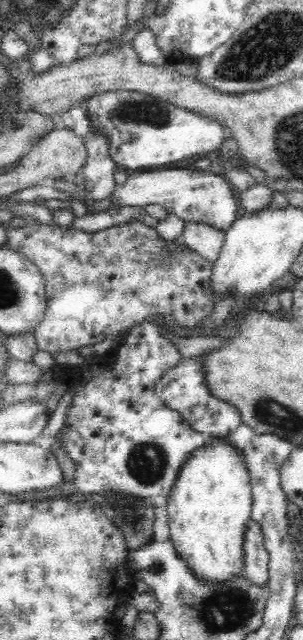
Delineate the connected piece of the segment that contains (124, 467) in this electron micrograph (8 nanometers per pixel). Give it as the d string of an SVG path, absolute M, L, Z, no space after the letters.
M145 320L139 324L135 324L130 328L127 334L123 335L119 339L118 348L114 350L109 357L110 369L104 369L103 372L99 372L97 376L91 376L88 381L83 381L81 386L75 388L75 393L73 394L71 405L69 406L68 412L66 412L66 418L63 422L63 427L60 430L60 446L63 450L66 450L70 459L75 463L75 486L71 490L77 490L77 493L96 493L100 494L101 490L106 490L106 492L115 492L115 495L134 495L140 498L148 498L149 496L169 496L171 494L171 488L174 487L175 480L177 480L180 475L181 468L185 466L187 460L193 456L193 452L201 450L203 446L207 443L203 435L197 432L190 421L185 420L179 411L169 408L157 395L155 392L155 384L157 384L159 378L163 376L167 371L176 367L183 358L177 348L167 337L163 337L163 334L171 333L169 329L158 326L157 324Z

